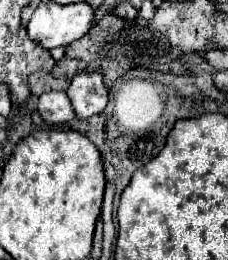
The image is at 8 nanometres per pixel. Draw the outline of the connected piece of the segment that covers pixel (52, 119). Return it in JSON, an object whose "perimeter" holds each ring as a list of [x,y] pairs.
{"perimeter":[[[46,92],[38,98],[38,114],[44,118],[48,126],[60,126],[64,122],[74,120],[74,112],[70,110],[70,100],[66,92]]]}

